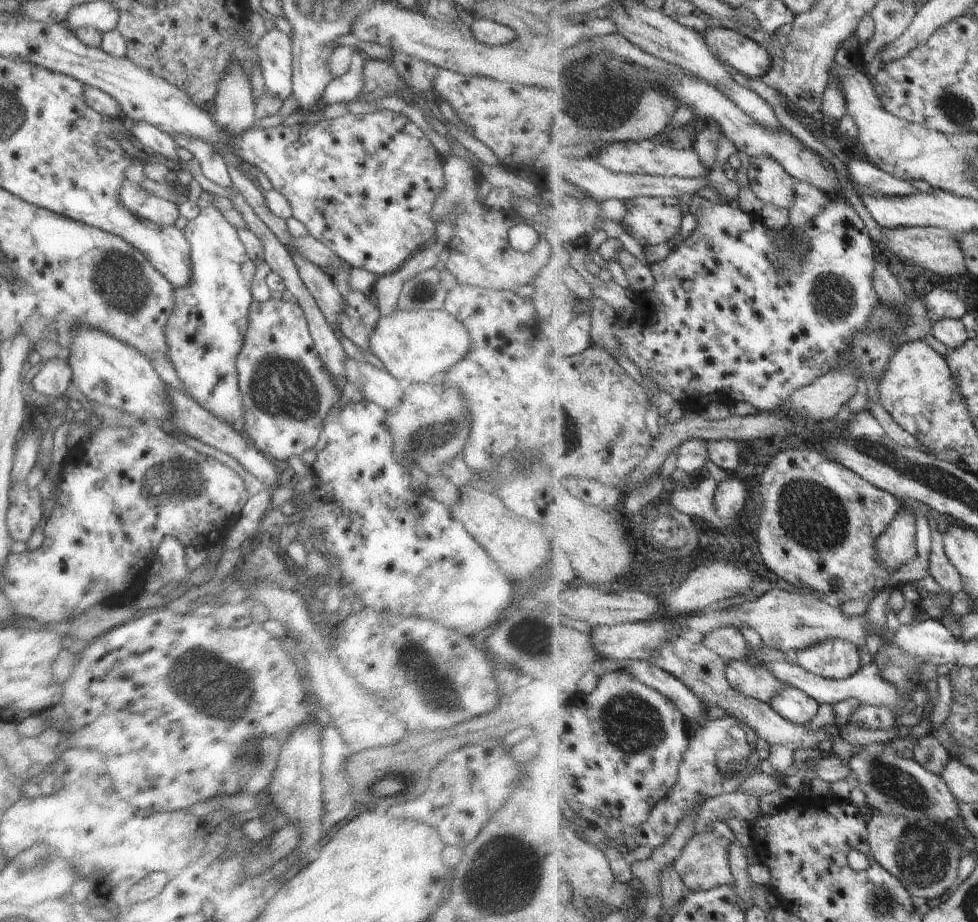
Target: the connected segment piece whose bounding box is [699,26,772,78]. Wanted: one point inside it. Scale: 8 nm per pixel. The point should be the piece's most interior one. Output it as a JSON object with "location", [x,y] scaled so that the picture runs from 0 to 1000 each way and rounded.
{"location":[764,60]}

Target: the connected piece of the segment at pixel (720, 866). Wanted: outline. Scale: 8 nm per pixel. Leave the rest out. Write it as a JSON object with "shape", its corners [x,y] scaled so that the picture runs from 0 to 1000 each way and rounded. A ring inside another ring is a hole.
{"shape":[[[729,900],[717,903],[716,906],[710,905],[703,911],[703,914],[696,922],[695,928],[688,937],[691,939],[704,965],[726,966],[739,960],[751,959],[753,952],[746,940],[746,924],[744,923],[747,915],[742,909]]]}

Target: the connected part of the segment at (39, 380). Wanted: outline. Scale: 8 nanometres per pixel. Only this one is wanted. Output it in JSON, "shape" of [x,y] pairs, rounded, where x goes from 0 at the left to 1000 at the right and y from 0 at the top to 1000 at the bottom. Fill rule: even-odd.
{"shape":[[[57,386],[44,392],[44,395],[40,397],[38,403],[36,403],[36,407],[33,408],[31,419],[33,419],[34,423],[46,430],[64,430],[64,427],[67,427],[66,422],[73,418],[73,409],[74,401],[70,396],[70,393],[64,389],[61,390]]]}

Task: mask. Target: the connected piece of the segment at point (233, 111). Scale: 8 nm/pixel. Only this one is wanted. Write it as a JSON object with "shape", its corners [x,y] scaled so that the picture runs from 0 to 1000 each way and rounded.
{"shape":[[[236,66],[223,85],[217,111],[219,112],[219,131],[237,149],[245,146],[245,143],[260,132],[260,110],[257,105],[255,81],[247,77],[247,72],[243,70],[242,66]]]}

